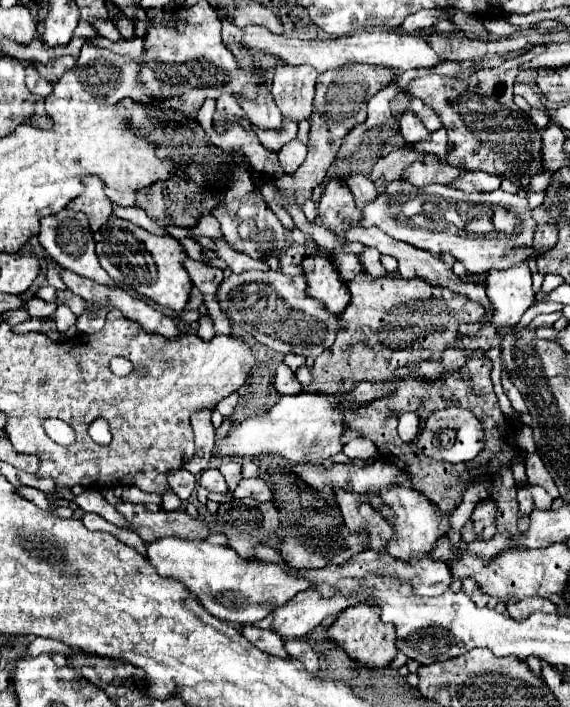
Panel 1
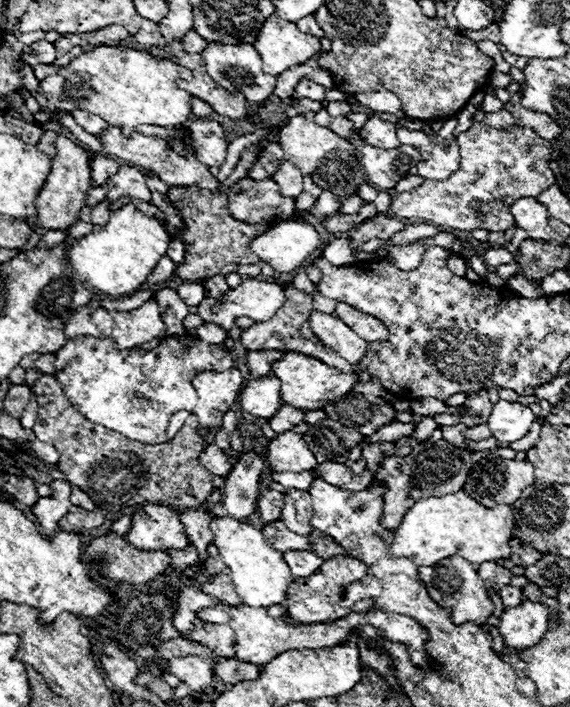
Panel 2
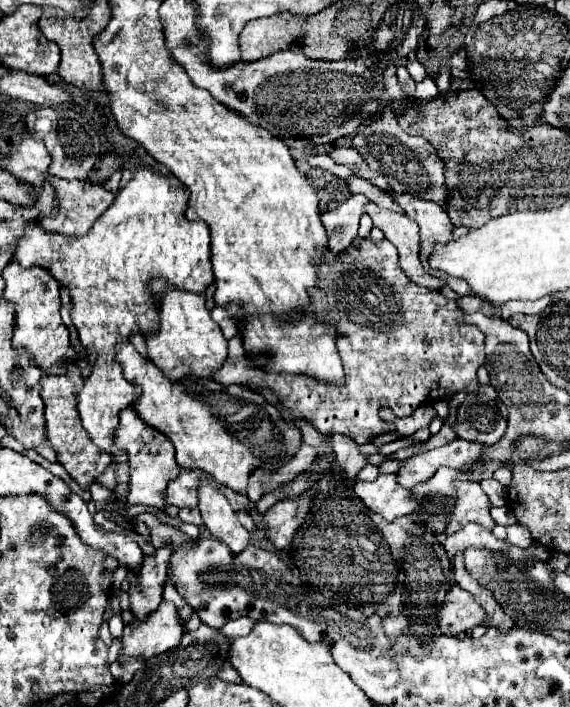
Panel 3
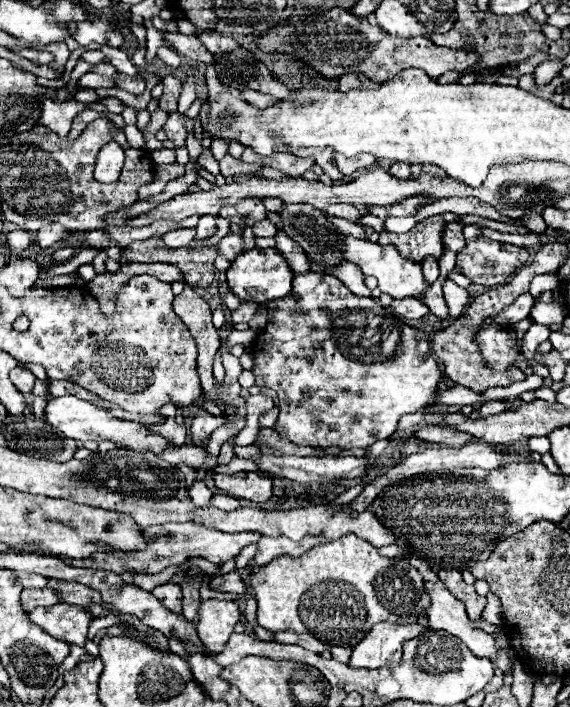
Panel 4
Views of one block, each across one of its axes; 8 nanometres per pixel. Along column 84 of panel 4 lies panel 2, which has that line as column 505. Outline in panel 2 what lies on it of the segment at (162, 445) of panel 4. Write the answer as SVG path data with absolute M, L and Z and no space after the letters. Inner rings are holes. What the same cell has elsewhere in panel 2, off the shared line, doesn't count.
M500 400L492 408L488 426L496 440L516 442L528 434L534 420L536 420L536 416L532 414L532 410L528 406Z

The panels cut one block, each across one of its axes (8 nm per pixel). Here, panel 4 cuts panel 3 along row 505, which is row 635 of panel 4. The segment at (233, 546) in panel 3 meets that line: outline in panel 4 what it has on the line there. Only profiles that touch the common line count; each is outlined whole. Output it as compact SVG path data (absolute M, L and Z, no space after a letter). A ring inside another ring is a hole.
M204 600L198 608L198 636L212 652L220 652L240 620L240 608L230 600Z

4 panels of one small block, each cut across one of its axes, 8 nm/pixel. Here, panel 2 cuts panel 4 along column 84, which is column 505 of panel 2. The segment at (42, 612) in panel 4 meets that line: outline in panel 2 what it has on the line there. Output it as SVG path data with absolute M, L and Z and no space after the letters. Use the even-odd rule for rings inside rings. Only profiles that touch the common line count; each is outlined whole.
M524 600L516 608L506 608L500 616L500 634L510 648L534 646L546 634L550 608L540 602Z

